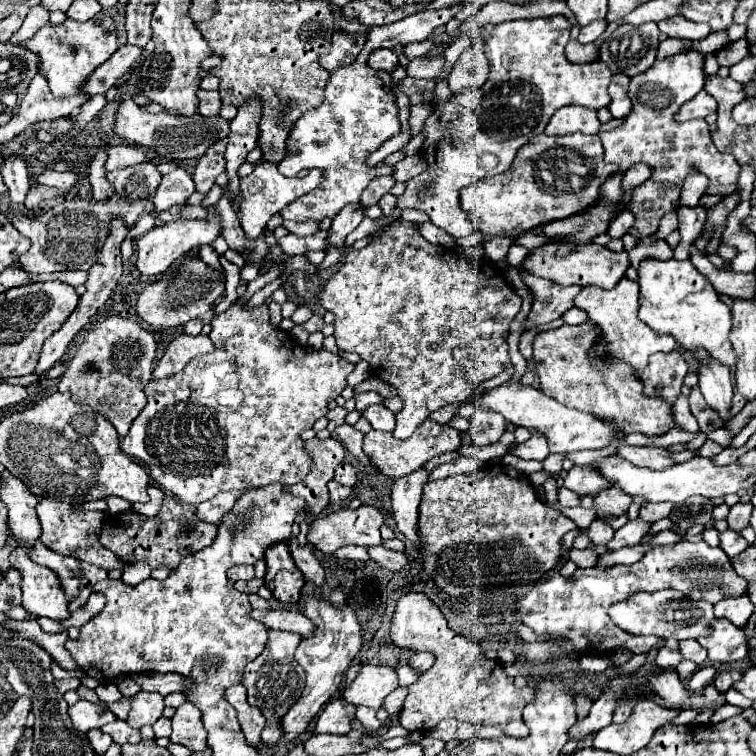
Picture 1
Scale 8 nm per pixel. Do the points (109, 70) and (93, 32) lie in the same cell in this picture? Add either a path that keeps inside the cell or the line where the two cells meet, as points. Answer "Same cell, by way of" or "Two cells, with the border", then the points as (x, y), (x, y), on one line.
Two cells, with the border (84, 93), (84, 86), (86, 81), (89, 80), (90, 75), (93, 75), (94, 71), (104, 61), (110, 59), (119, 49), (119, 46)

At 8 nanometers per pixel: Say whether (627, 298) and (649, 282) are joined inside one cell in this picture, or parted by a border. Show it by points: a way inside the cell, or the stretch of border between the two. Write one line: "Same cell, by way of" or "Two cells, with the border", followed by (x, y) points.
Two cells, with the border (638, 282), (638, 317), (657, 334), (672, 336), (677, 347)

